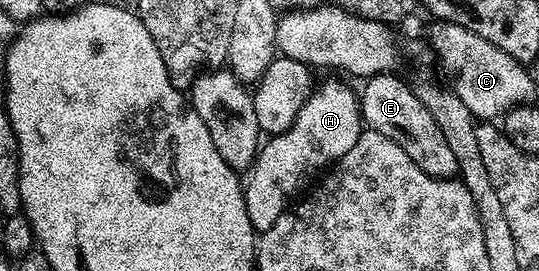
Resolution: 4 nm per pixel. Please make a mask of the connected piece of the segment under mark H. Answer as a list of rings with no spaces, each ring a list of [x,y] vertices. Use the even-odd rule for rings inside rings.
[[[324,80],[321,84],[319,81],[302,110],[298,110],[290,130],[277,136],[268,136],[261,143],[256,161],[246,173],[243,181],[246,214],[250,214],[253,230],[258,234],[270,230],[270,226],[278,222],[281,214],[325,169],[341,160],[346,150],[354,147],[361,131],[362,117],[357,89],[352,89],[340,80]]]

